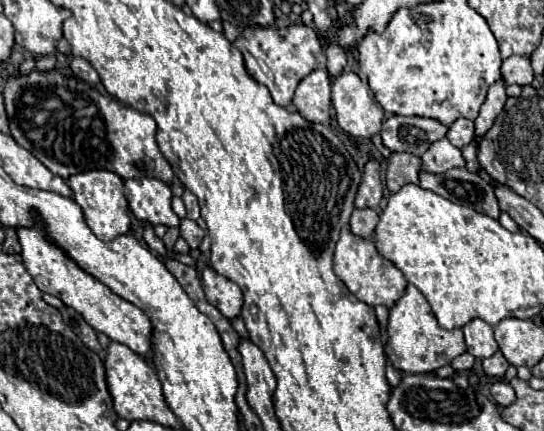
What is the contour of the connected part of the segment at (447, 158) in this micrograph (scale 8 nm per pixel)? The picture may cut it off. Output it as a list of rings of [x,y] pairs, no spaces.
[[[447,137],[435,141],[421,159],[423,159],[423,169],[427,173],[437,173],[437,175],[453,167],[465,167],[465,159],[461,151]]]

